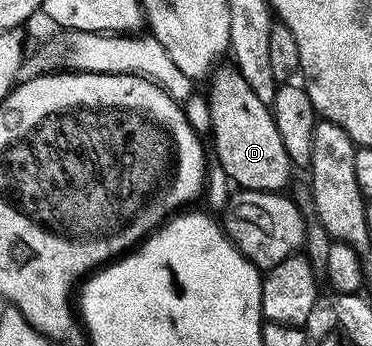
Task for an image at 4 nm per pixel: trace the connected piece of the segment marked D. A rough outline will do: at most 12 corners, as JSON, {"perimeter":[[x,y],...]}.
{"perimeter":[[235,67],[211,77],[216,160],[240,190],[294,165],[271,107]]}

